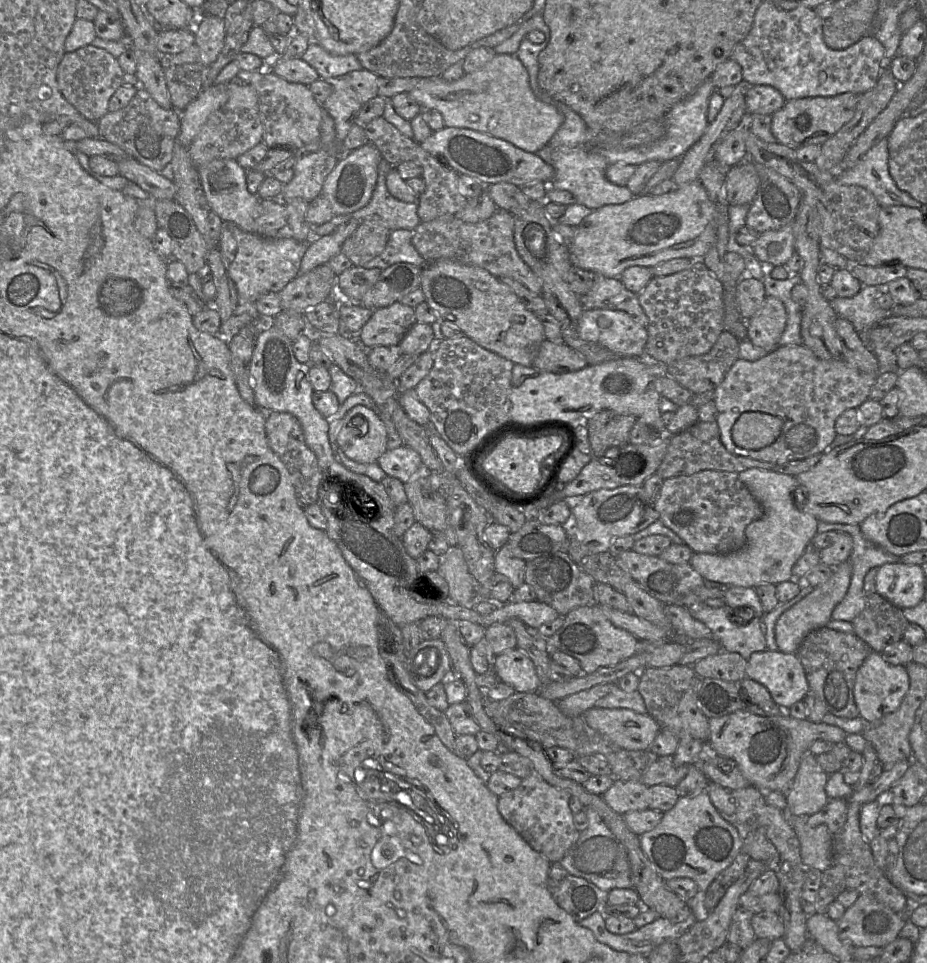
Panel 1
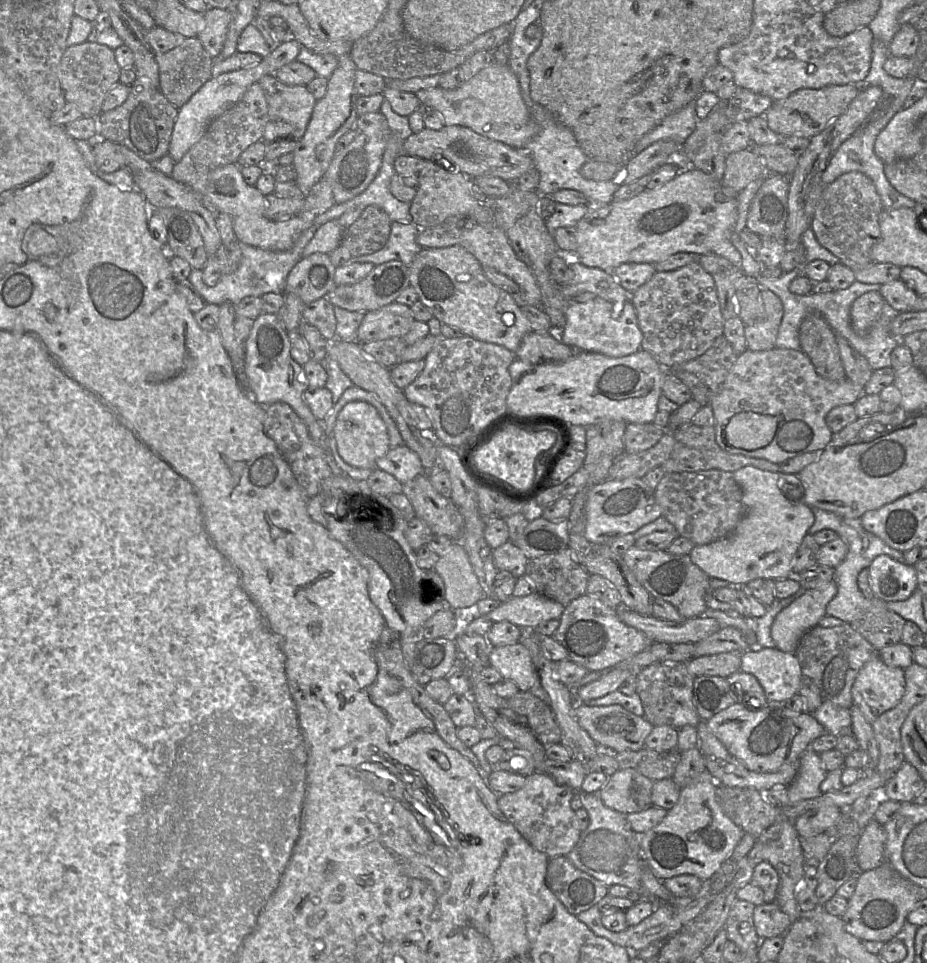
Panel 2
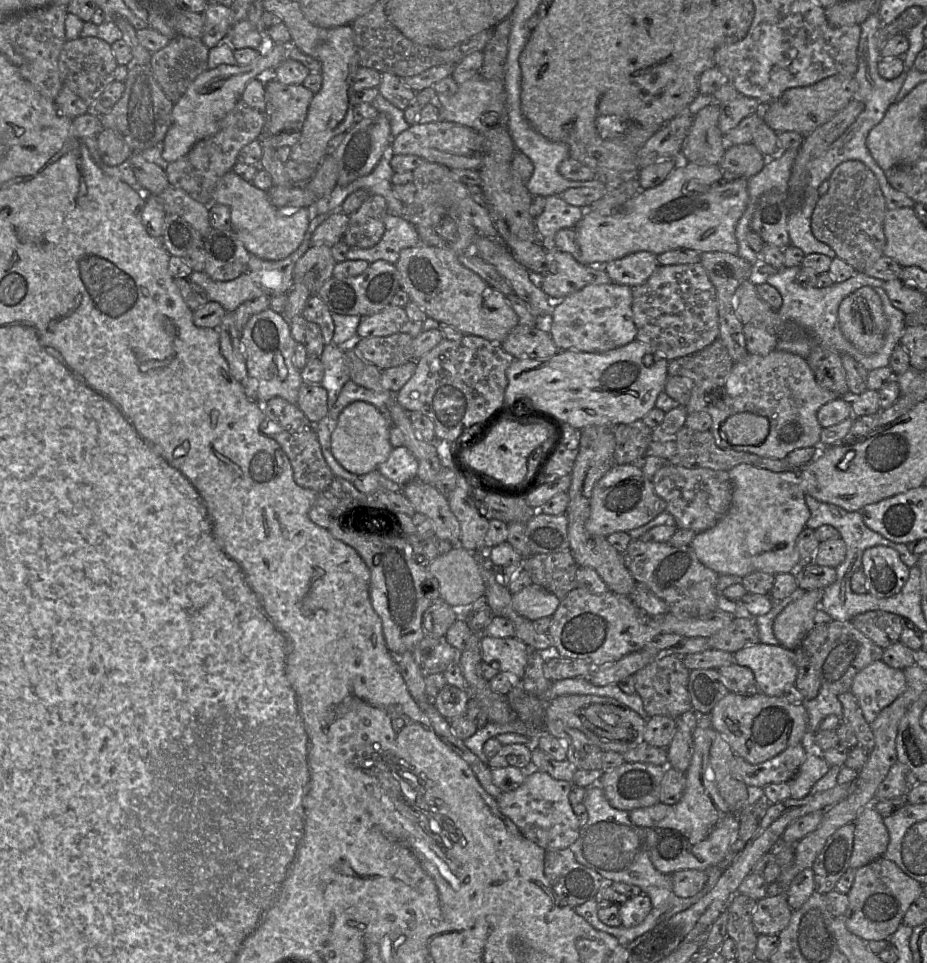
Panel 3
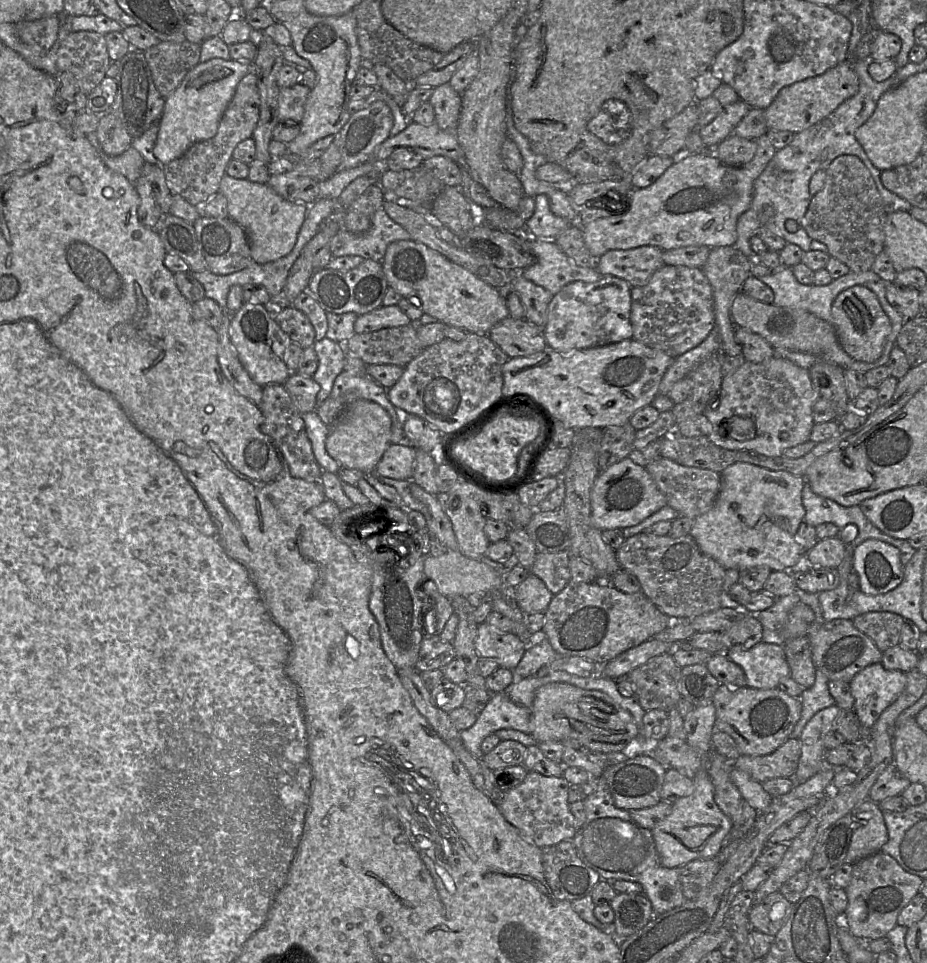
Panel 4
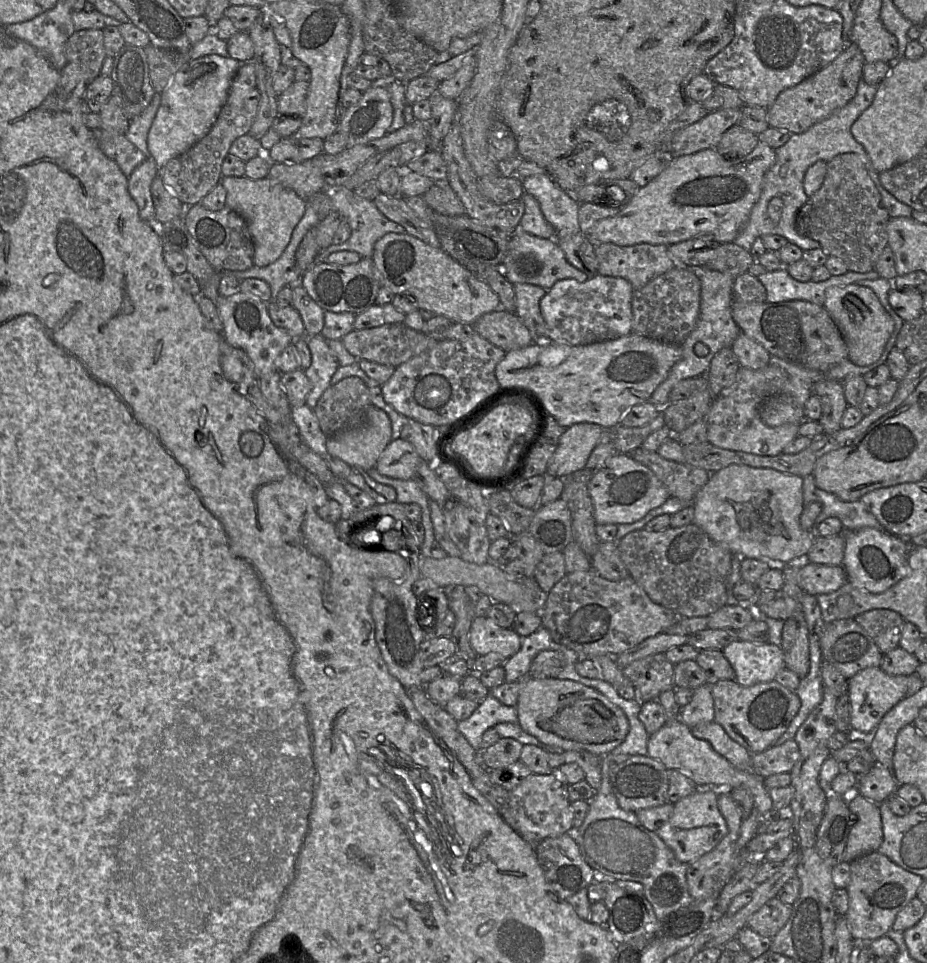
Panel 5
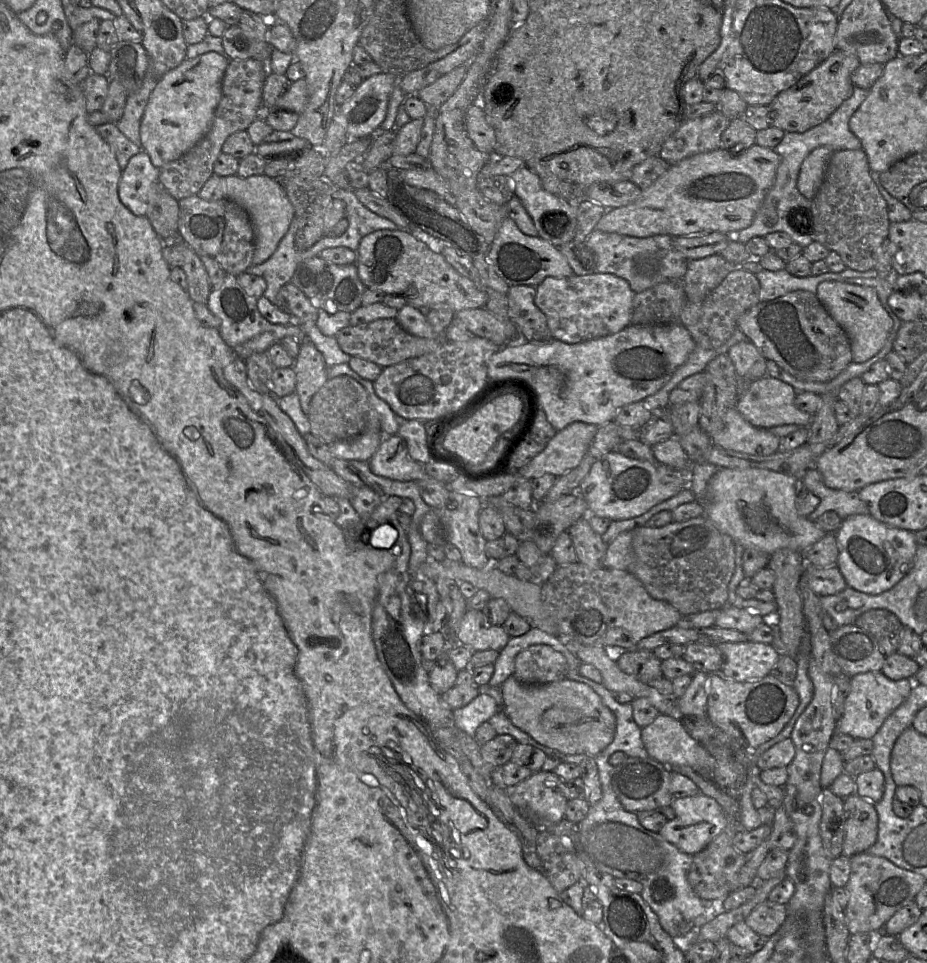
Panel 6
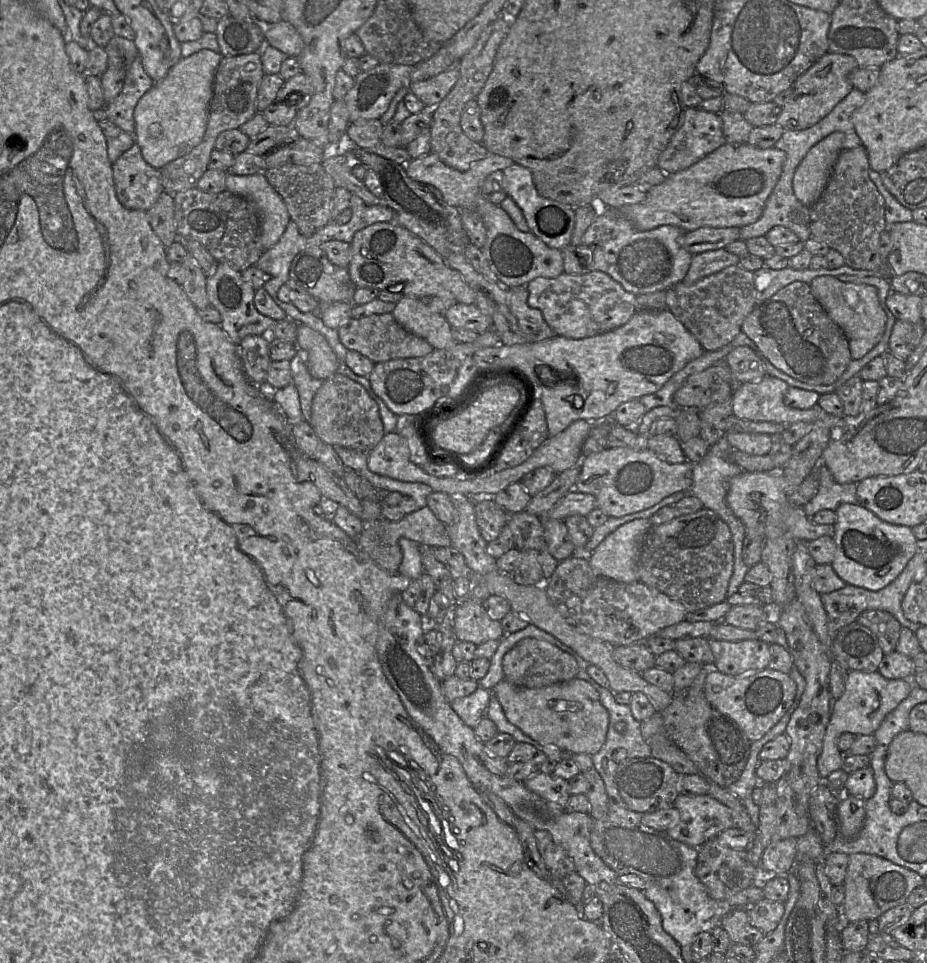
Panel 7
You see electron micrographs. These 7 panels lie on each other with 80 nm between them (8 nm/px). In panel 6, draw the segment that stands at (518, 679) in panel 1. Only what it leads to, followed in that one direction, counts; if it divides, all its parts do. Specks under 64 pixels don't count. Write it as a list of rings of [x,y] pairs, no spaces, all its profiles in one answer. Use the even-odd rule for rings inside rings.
[[[468,609],[463,615],[457,642],[473,651],[501,651],[508,643],[510,636],[502,626],[493,625],[482,610]]]

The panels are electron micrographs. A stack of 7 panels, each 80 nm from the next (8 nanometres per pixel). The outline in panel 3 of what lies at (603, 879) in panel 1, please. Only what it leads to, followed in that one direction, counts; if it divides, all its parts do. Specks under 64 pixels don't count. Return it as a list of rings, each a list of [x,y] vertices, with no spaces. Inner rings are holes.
[[[599,785],[586,788],[583,804],[587,810],[588,820],[580,829],[577,840],[570,846],[576,860],[597,872],[605,883],[623,882],[637,886],[641,893],[649,897],[652,907],[663,906],[671,895],[675,895],[672,890],[671,874],[659,872],[652,864],[646,844],[646,829],[633,824],[628,811],[612,807]]]

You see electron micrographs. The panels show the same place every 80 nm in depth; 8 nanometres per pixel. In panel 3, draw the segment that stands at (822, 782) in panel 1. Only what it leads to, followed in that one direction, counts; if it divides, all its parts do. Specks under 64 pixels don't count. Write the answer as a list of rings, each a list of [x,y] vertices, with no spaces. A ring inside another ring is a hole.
[[[809,752],[798,773],[789,782],[790,797],[802,799],[808,796],[813,785],[828,772],[829,768],[821,753]]]

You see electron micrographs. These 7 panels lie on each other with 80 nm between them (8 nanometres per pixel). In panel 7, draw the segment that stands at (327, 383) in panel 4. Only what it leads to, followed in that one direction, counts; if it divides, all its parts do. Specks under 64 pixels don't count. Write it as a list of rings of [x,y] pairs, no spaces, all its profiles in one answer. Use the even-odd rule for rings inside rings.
[[[297,349],[295,356],[290,361],[290,370],[294,386],[298,392],[302,415],[304,420],[309,423],[311,419],[312,399],[324,380],[311,376],[306,366],[306,359],[306,352]]]

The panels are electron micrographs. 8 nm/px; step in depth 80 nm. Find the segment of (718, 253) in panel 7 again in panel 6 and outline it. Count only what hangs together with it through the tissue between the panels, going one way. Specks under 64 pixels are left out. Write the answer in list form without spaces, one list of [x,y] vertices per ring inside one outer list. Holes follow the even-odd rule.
[[[720,254],[688,261],[687,271],[682,279],[688,301],[701,302],[735,269],[741,268],[728,262]]]

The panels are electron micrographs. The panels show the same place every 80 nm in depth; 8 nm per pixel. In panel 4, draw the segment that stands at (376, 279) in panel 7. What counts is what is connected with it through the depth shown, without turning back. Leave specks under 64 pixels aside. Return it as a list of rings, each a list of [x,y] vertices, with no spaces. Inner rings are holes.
[[[411,239],[392,242],[387,247],[382,266],[391,288],[403,297],[419,300],[424,313],[447,326],[488,335],[493,326],[510,316],[497,288],[418,241]]]

